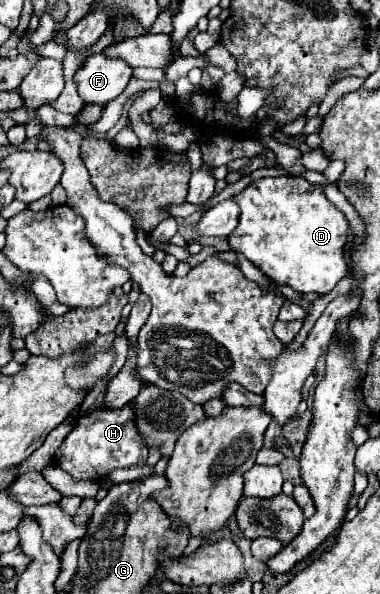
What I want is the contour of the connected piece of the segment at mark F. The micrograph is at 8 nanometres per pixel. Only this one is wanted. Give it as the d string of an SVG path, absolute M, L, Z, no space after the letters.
M96 53L74 75L78 93L86 103L106 105L116 99L132 79L132 67L124 59L110 59Z

